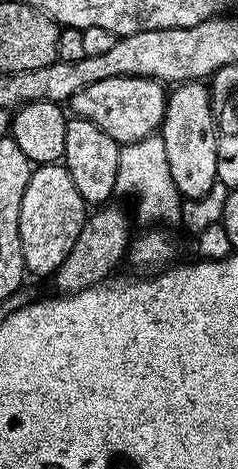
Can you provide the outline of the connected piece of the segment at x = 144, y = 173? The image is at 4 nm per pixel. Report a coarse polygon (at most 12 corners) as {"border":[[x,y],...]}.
{"border":[[160,135],[120,146],[114,194],[139,226],[178,224],[183,197]]}

